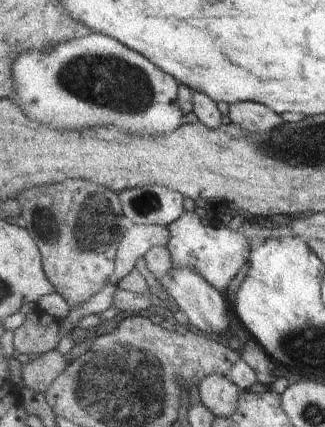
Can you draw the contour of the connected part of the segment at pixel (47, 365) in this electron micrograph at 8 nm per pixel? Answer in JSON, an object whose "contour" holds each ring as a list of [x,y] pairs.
{"contour":[[[49,351],[37,360],[22,365],[22,378],[25,386],[40,392],[45,396],[51,385],[64,373],[67,368],[65,355],[59,352]]]}

